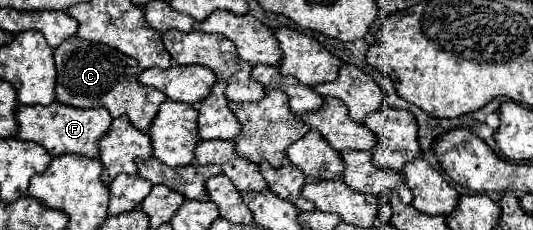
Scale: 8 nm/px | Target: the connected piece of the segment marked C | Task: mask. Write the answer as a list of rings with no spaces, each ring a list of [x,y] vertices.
[[[77,35],[65,39],[55,51],[55,65],[57,65],[57,85],[55,95],[57,101],[71,107],[105,107],[111,117],[127,115],[131,125],[139,131],[147,131],[149,123],[153,121],[159,105],[167,99],[161,91],[153,87],[145,87],[137,81],[139,65],[135,59],[107,47],[95,45],[85,41]]]

